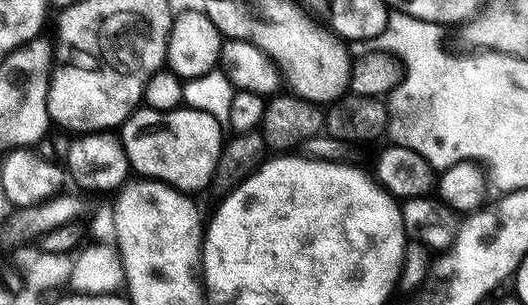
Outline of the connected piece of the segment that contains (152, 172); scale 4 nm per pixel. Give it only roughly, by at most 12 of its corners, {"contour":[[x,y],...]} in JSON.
{"contour":[[139,106],[120,139],[139,177],[210,188],[224,143],[212,114]]}

